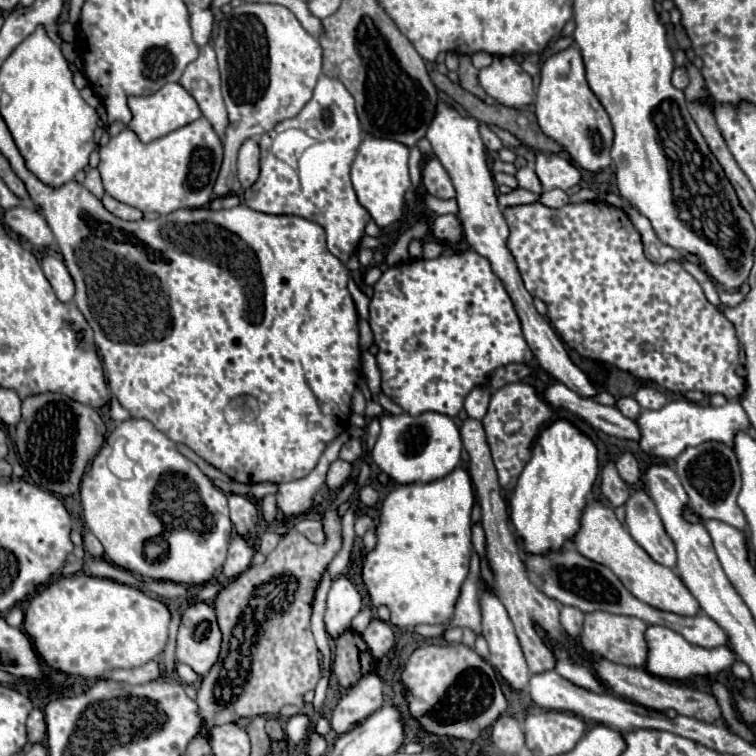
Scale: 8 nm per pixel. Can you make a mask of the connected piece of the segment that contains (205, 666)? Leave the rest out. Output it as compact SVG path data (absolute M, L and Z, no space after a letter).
M206 601L190 603L180 619L176 661L190 665L204 677L218 659L222 633L216 621L216 611Z

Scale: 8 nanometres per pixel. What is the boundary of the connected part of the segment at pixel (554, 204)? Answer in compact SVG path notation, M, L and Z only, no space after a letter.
M562 189L546 191L546 193L542 193L540 203L544 203L546 207L552 207L552 209L558 209L558 207L562 207L562 205L568 203L568 195L566 195Z

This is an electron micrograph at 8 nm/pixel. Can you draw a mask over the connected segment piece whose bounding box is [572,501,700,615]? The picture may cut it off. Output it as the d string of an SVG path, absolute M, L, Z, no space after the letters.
M606 501L586 503L586 507L582 509L582 517L580 517L580 529L576 531L572 545L584 557L610 567L614 575L622 581L622 585L640 601L662 611L676 611L678 615L698 613L700 605L696 603L688 587L682 583L682 579L672 569L652 563L652 559L648 559L648 555L644 555L644 551L640 551L640 547L632 543L632 537L628 535L628 531L624 531L624 525L616 519L614 509Z

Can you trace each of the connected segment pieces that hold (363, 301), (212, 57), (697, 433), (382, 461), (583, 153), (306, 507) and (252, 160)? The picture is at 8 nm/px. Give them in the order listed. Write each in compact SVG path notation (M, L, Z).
M351 278L348 281L348 290L350 295L352 295L352 299L354 299L354 303L356 303L358 315L360 315L362 319L368 319L368 303L370 303L370 299L356 287L356 283Z
M204 45L200 49L198 59L184 69L178 83L196 99L202 115L212 123L218 137L224 139L224 131L228 127L228 113L220 93L220 73L216 53L210 45Z
M680 399L680 401L670 401L658 411L640 411L636 425L640 427L638 445L642 453L652 455L656 459L674 459L680 455L680 451L684 451L684 447L696 447L708 439L716 439L732 447L736 431L748 429L750 421L738 401L726 403L722 407L712 407L712 405Z
M424 413L412 417L402 415L384 415L380 417L380 437L374 445L372 459L374 463L388 473L396 483L430 483L448 475L458 463L462 453L460 431L448 415Z
M574 45L548 57L542 65L542 81L536 91L536 117L540 129L562 145L582 169L596 173L612 163L612 125L608 113L586 83L582 55Z
M342 433L340 437L336 437L324 451L324 455L320 457L318 465L312 469L310 475L306 475L304 479L296 479L296 481L288 481L288 483L280 483L278 485L278 493L276 493L276 503L282 509L282 513L286 517L296 517L302 515L306 511L310 511L312 507L312 497L314 493L324 485L326 481L326 471L328 467L338 459L340 447L348 441L348 433Z
M248 139L238 153L238 179L246 189L256 183L258 175L260 175L260 149L254 139Z

